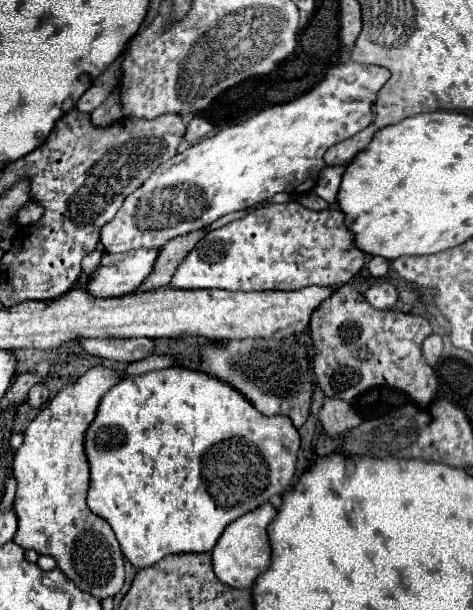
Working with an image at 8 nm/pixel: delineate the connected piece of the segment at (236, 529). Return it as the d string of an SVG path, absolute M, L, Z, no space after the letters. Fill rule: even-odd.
M264 504L244 516L240 516L236 522L230 522L230 526L222 532L218 538L214 550L212 550L212 564L216 578L232 588L252 588L254 580L268 568L270 564L270 544L268 544L268 524L274 520L276 508L272 504Z

